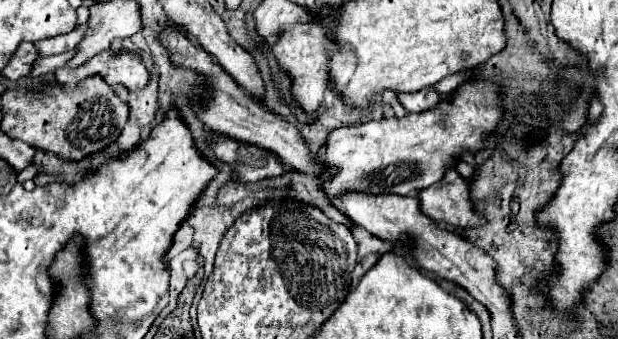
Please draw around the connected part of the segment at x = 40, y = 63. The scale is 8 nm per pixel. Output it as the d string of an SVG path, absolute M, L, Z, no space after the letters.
M76 49L64 52L58 55L51 55L47 57L39 57L30 72L30 77L38 77L43 74L52 73L57 67L62 67L69 61L76 53Z

